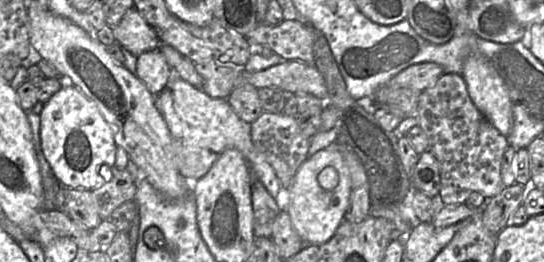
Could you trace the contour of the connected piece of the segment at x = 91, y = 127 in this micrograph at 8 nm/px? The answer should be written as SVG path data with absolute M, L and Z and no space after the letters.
M67 86L62 87L59 91L57 91L55 94L51 96L51 98L44 103L44 107L40 113L40 138L41 138L41 146L42 151L44 153L44 156L49 163L50 167L52 168L55 176L60 181L60 183L63 186L70 187L70 188L76 188L76 189L87 189L87 190L94 190L103 184L105 184L107 181L110 180L110 168L115 166L116 162L116 151L117 151L117 145L115 143L114 134L112 127L105 121L102 114L98 110L96 104L88 99L81 91L80 89L75 86Z

